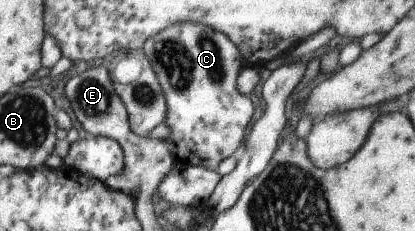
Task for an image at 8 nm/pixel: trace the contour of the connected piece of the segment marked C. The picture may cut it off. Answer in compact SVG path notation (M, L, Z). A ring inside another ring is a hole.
M182 22L166 28L142 48L156 70L158 81L165 93L167 118L165 124L171 129L171 136L164 139L165 145L181 164L198 162L200 165L216 170L222 160L237 156L244 142L246 127L252 120L254 106L248 96L237 90L238 72L243 68L238 48L219 31L204 24Z

